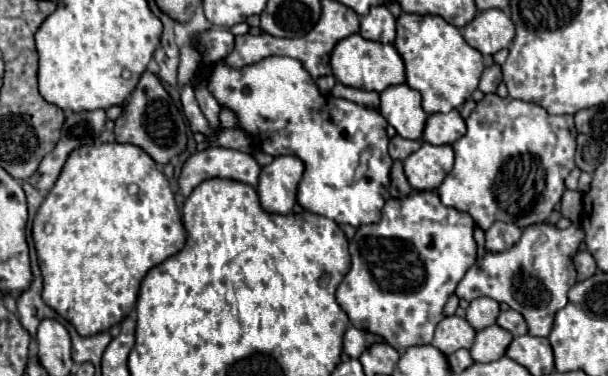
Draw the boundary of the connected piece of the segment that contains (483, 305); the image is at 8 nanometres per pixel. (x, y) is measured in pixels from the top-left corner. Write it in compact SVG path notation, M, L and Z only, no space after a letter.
M478 297L474 301L470 301L468 309L466 309L466 321L476 329L486 329L490 325L496 323L496 317L500 313L500 307L494 299L490 297Z

